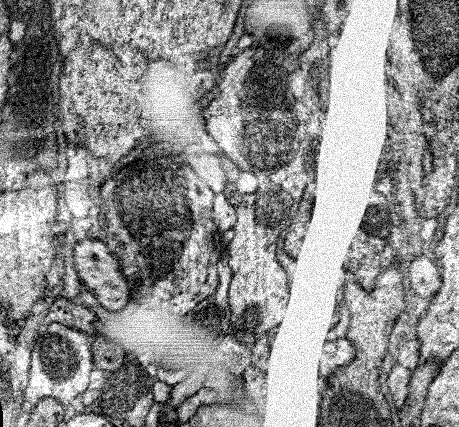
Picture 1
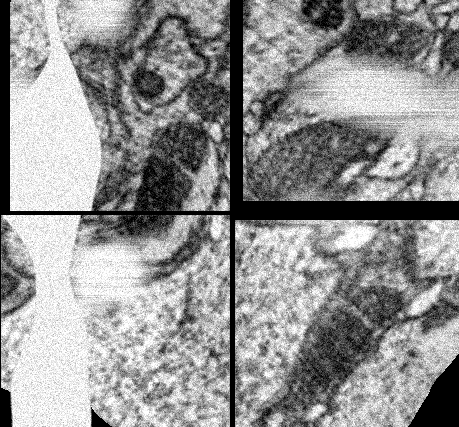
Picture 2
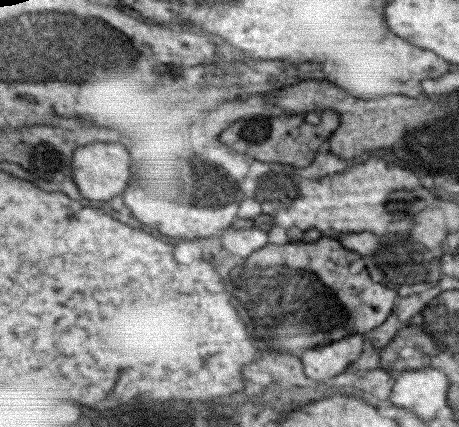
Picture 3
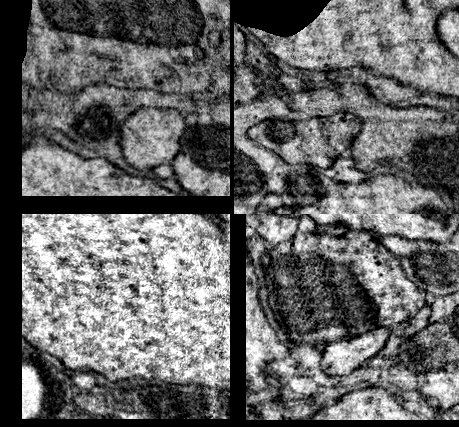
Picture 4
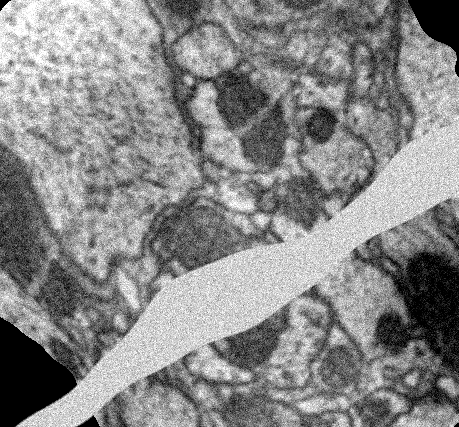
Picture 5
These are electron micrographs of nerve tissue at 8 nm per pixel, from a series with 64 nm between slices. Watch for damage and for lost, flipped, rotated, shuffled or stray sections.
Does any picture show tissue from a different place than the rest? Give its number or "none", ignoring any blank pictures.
none

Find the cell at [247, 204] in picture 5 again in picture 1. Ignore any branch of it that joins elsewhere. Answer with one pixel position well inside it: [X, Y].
[208, 168]

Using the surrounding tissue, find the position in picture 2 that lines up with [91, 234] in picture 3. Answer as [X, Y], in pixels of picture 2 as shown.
[146, 308]

